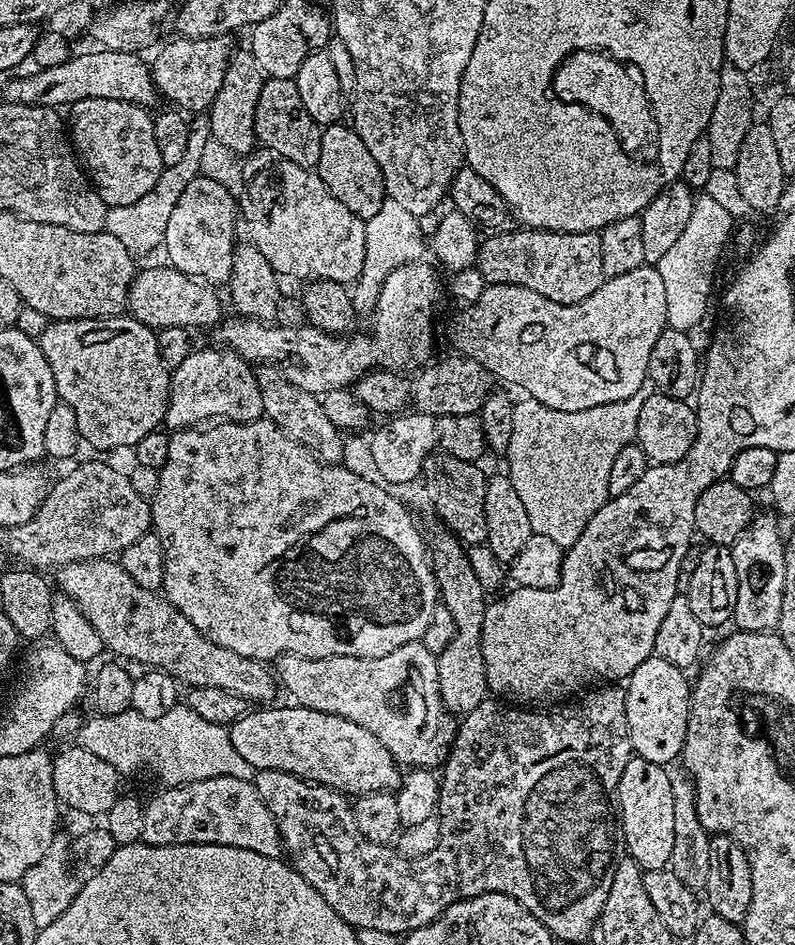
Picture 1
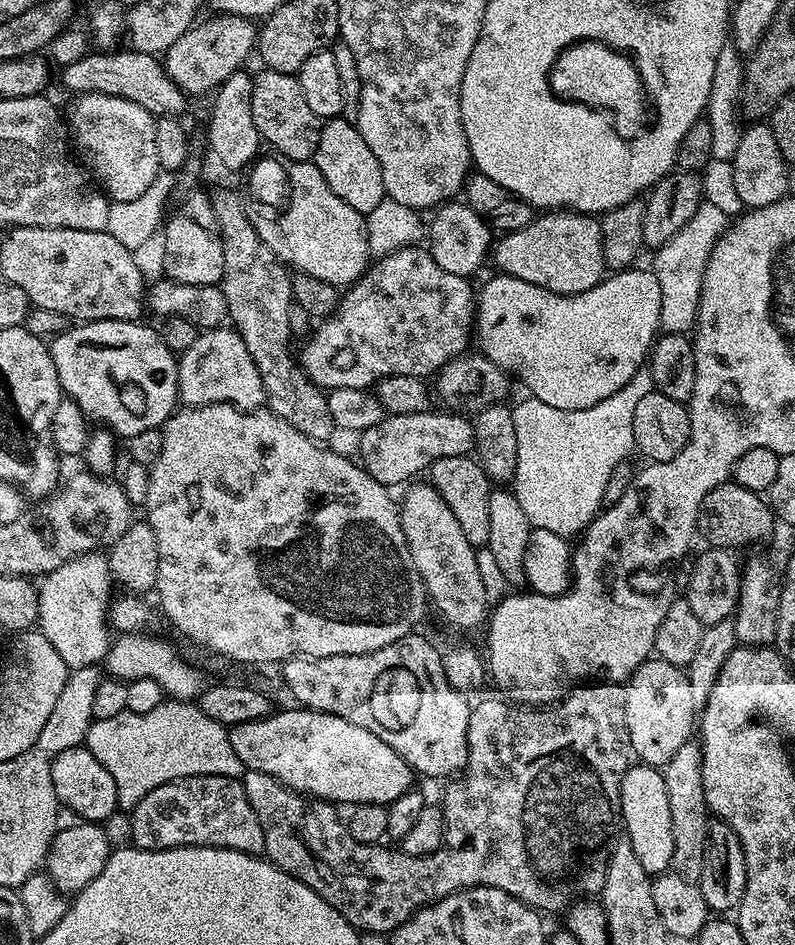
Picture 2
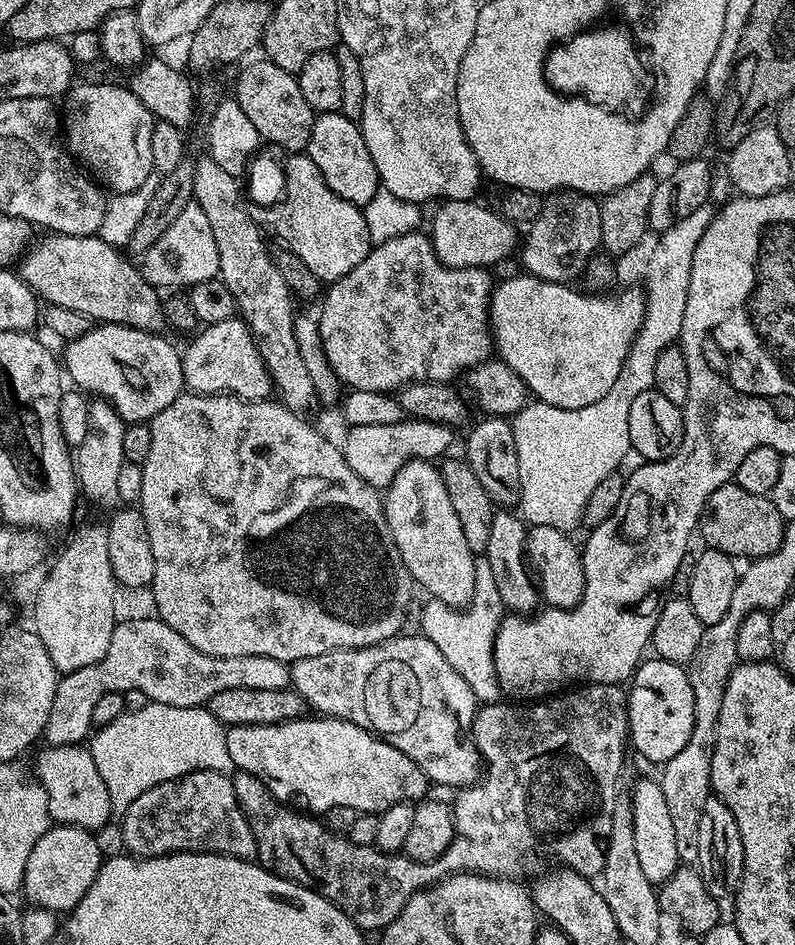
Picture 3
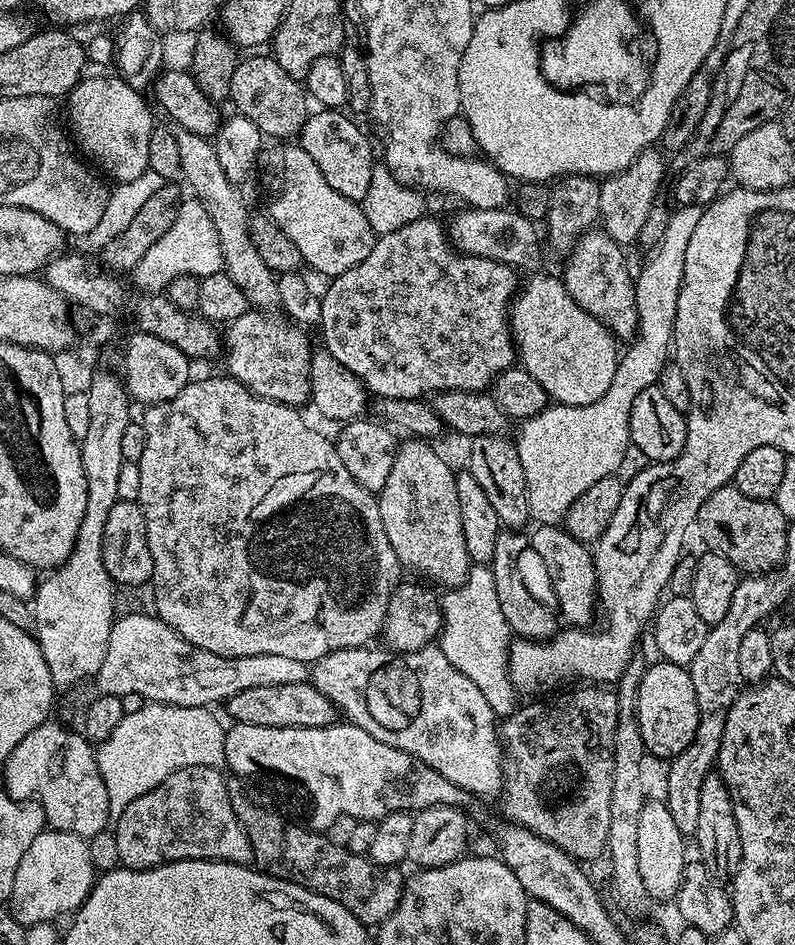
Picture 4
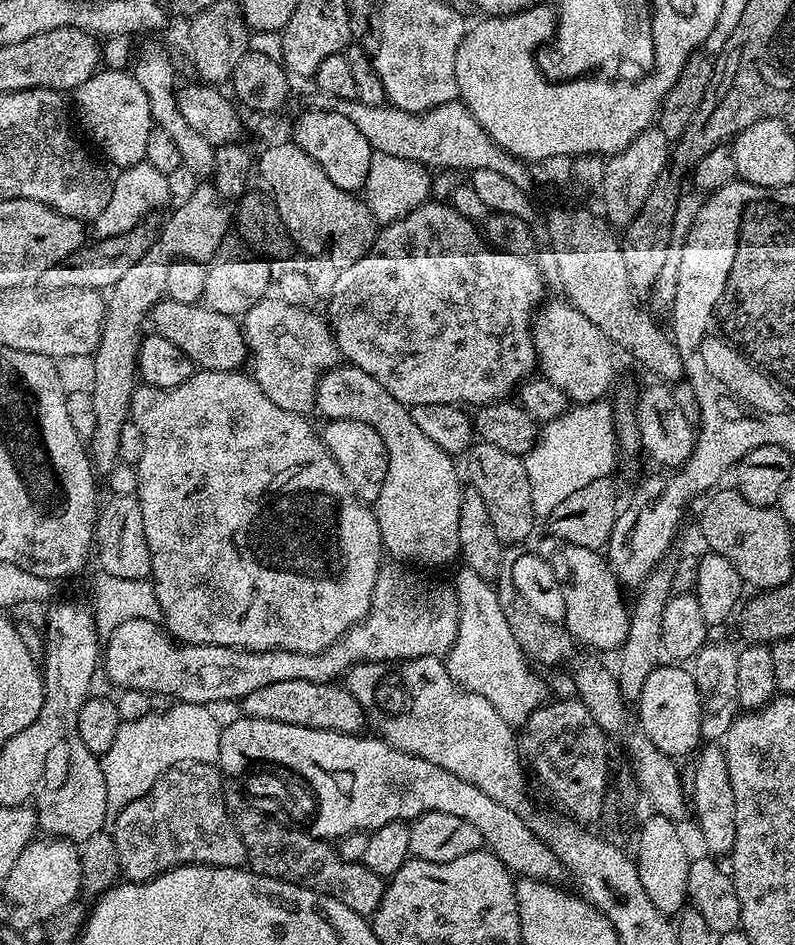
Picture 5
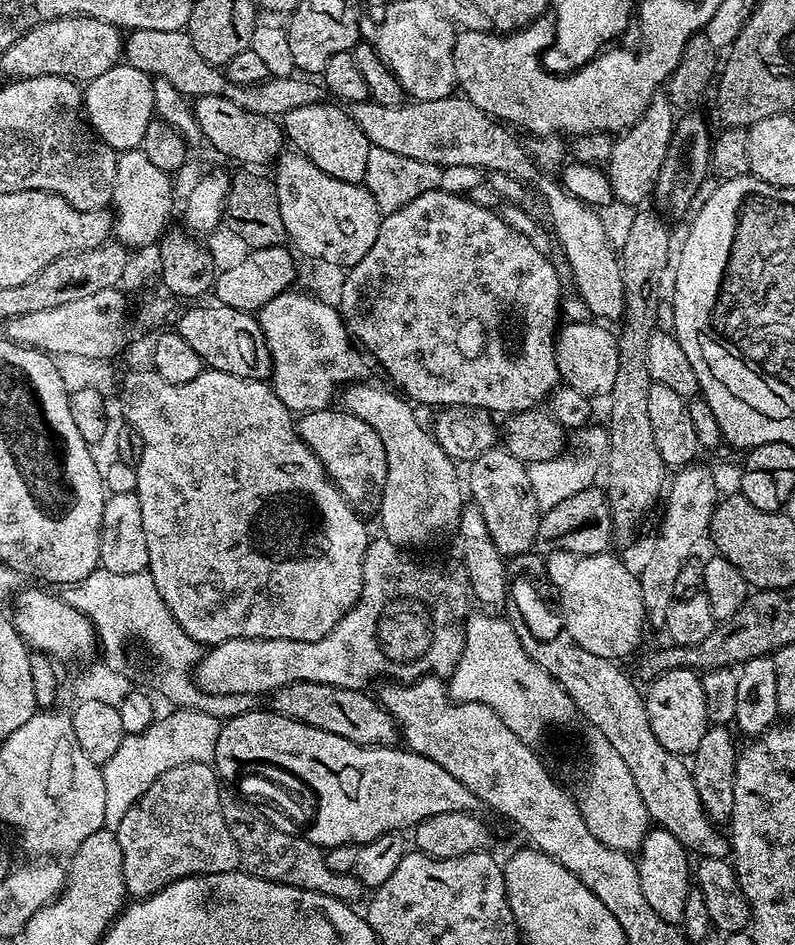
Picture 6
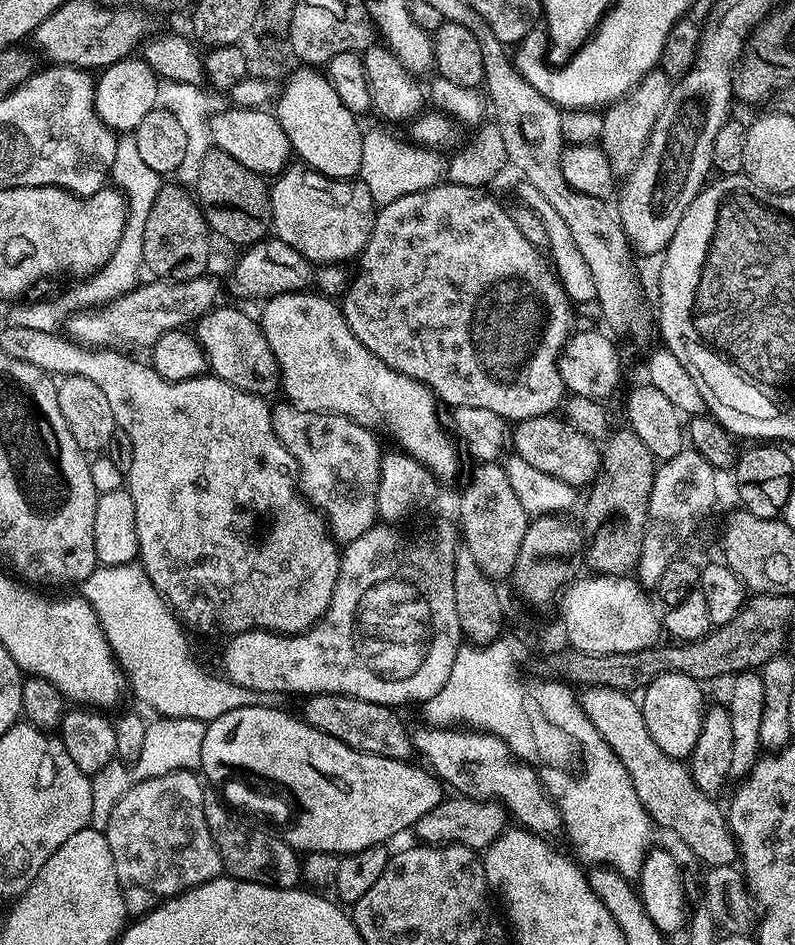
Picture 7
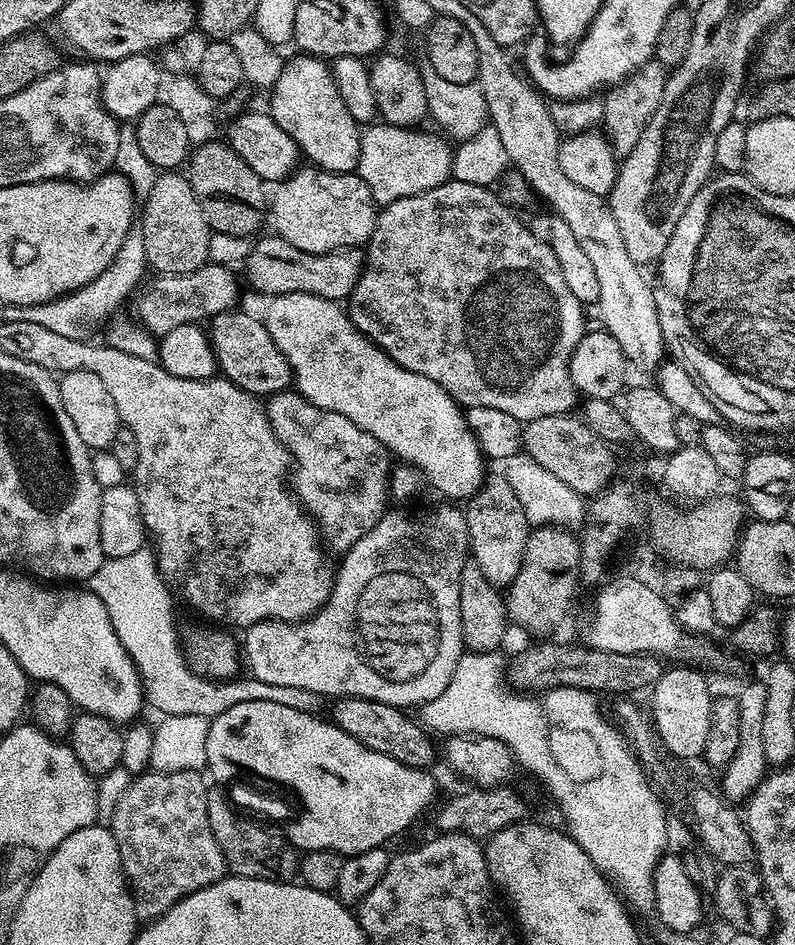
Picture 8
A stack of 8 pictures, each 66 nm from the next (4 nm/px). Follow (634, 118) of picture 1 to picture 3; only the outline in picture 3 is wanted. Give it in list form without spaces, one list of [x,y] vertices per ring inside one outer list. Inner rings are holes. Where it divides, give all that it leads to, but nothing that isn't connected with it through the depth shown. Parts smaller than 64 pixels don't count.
[[[593,26],[563,41],[544,59],[544,80],[561,96],[588,100],[607,112],[636,118],[650,103],[650,72],[627,27]]]

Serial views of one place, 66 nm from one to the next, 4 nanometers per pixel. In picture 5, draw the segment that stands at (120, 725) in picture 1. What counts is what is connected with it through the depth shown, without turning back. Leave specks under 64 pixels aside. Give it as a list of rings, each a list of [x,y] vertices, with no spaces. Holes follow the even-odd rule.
[[[176,702],[171,706],[165,712],[153,710],[134,722],[121,723],[110,750],[99,757],[102,778],[106,778],[109,817],[115,818],[134,798],[142,798],[166,770],[190,762],[216,764],[219,761],[222,724],[216,721],[212,713],[215,711],[202,704]]]

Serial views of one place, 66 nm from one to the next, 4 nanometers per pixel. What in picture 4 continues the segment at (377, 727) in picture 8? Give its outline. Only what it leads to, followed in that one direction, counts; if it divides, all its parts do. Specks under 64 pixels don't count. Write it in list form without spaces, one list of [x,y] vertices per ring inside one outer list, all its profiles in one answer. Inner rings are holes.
[[[308,680],[302,682],[285,682],[282,686],[254,686],[250,690],[238,690],[226,702],[228,708],[229,721],[246,726],[278,726],[279,728],[325,728],[337,723],[338,713],[334,702],[322,694]]]

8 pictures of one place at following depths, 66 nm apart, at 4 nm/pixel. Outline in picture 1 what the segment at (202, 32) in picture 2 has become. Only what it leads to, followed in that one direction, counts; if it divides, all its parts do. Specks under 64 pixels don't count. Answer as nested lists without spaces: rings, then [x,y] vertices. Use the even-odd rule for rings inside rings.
[[[227,35],[223,36],[211,36],[210,38],[175,38],[176,40],[172,40],[169,42],[168,45],[165,46],[164,49],[161,50],[160,53],[156,56],[156,61],[151,61],[150,67],[152,70],[152,81],[156,83],[156,89],[159,92],[161,97],[164,96],[166,99],[169,100],[169,105],[175,106],[177,109],[183,110],[185,113],[188,114],[200,114],[203,113],[205,110],[212,107],[212,103],[214,102],[214,98],[218,98],[218,86],[222,86],[222,78],[226,78],[226,66],[228,65],[228,60],[231,59],[233,51],[234,51],[234,44],[231,44],[229,37]]]

